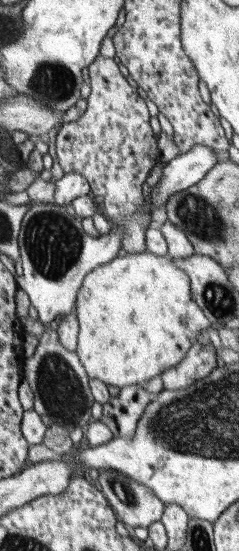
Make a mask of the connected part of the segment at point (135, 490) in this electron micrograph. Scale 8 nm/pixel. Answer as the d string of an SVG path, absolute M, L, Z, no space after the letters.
M117 470L99 471L98 480L117 520L128 529L149 528L161 520L165 505L146 485Z

